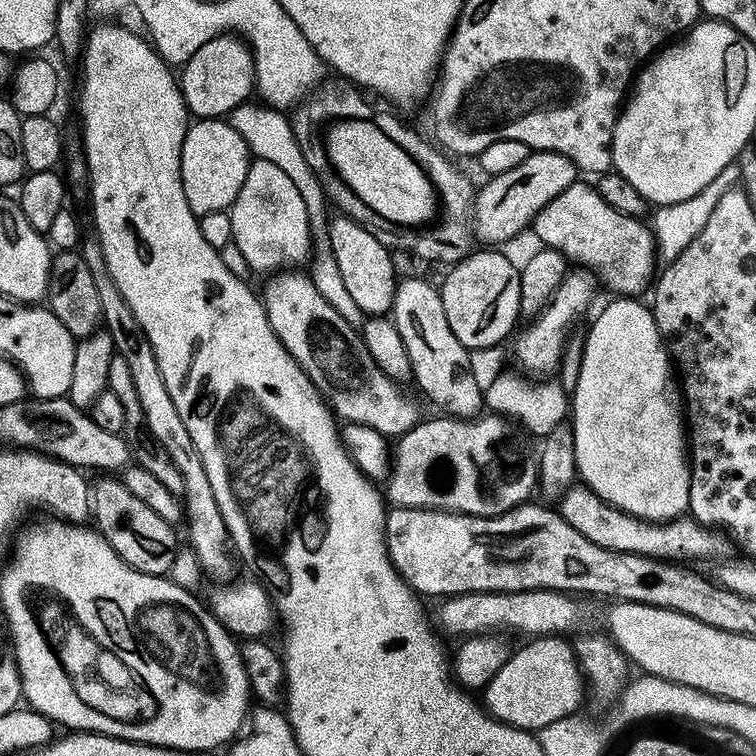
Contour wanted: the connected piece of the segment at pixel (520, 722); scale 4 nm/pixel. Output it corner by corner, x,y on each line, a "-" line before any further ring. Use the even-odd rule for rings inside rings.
563,635
538,636
529,639
520,649
509,655
506,666
494,674
494,678
482,689
482,704
495,719
501,720
523,732
539,733
541,728
550,726
550,722
558,722
558,718
566,718
581,711
580,703
586,700
586,681
580,671
580,664
573,652
573,645

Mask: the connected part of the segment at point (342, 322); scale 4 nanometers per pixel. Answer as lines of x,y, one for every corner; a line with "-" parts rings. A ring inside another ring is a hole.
290,270
281,279
286,286
282,292
288,300
276,300
266,307
266,318
282,346
298,362
333,413
341,421
361,424
367,430
381,432
385,438
399,438
420,423
419,406
370,358
363,335
318,294
311,275

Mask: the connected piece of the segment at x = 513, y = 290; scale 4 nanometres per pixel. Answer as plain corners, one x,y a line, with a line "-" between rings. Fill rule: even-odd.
500,250
484,251
488,252
473,251
464,260
451,265
444,284
439,285
446,322
450,322
454,338
469,350
503,345
503,340
513,335
516,319
522,313
520,268
512,265

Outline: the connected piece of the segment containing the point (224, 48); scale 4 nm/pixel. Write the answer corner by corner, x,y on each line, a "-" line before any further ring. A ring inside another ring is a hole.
236,34
210,38
206,46
198,46
192,57
178,72
180,92
189,113
196,118
224,118
237,111
256,86
256,67
252,50

